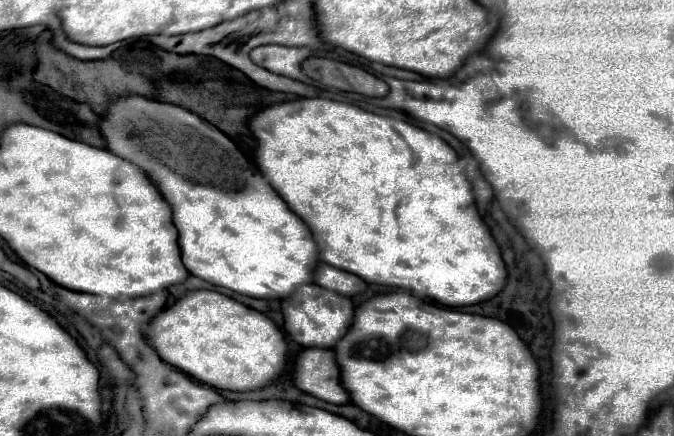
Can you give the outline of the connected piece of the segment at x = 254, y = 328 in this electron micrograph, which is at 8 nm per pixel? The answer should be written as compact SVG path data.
M192 290L182 294L172 306L160 310L146 326L144 326L144 338L152 342L152 348L160 358L164 358L170 366L176 366L184 374L196 378L202 384L222 388L222 390L256 390L266 384L270 384L274 378L282 374L286 368L286 342L282 332L276 328L276 324L252 310L246 308L244 304L214 292L214 290Z

